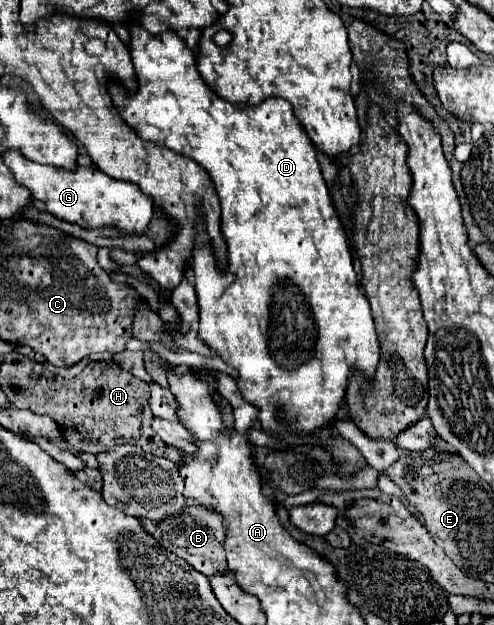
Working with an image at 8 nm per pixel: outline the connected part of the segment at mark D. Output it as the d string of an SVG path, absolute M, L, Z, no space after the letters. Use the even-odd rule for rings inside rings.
M129 21L129 53L131 53L131 61L135 67L135 81L137 87L129 89L125 87L115 75L107 77L107 91L117 107L117 111L121 113L121 117L125 119L125 123L135 129L137 137L155 145L163 145L179 155L191 157L195 163L199 163L201 167L205 167L205 171L211 175L213 183L215 183L215 191L219 195L221 201L221 231L225 235L225 243L227 243L227 255L229 255L229 267L225 271L219 271L215 267L215 259L213 259L213 247L209 241L209 236L205 231L205 225L201 219L197 223L197 247L195 247L195 255L193 255L193 277L195 277L195 293L199 299L199 337L213 347L221 359L229 365L233 365L239 371L239 389L243 393L243 397L253 403L259 409L259 421L263 425L265 431L299 431L299 433L311 433L323 425L331 425L331 421L337 417L337 411L341 407L341 401L345 397L345 389L347 389L347 379L351 375L351 369L359 369L363 371L367 377L373 375L377 361L379 361L379 341L377 341L377 333L373 327L373 317L371 317L371 309L369 303L359 287L357 281L357 273L353 269L353 259L351 259L351 251L349 251L349 243L345 237L345 229L335 213L335 207L331 203L325 179L321 175L319 163L315 159L315 147L309 139L309 135L303 131L299 119L293 113L291 103L287 103L281 97L269 97L265 101L261 101L259 105L249 105L249 103L229 103L223 97L219 97L199 75L197 67L195 67L195 59L193 59L193 51L185 45L185 41L175 33L175 31L163 31L159 35L151 35L149 31L145 31L139 23ZM283 411L287 425L279 425L275 421L275 413Z

